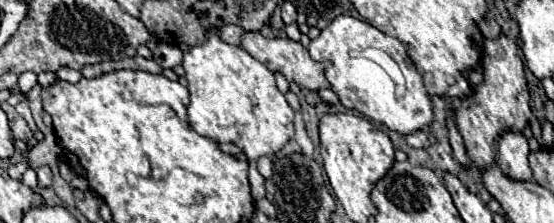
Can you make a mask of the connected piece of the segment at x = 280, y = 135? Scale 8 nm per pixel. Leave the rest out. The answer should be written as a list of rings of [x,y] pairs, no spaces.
[[[209,29],[207,41],[185,53],[183,69],[191,93],[191,103],[187,107],[191,127],[207,139],[241,147],[249,163],[251,195],[255,201],[264,198],[265,179],[256,168],[257,159],[277,153],[291,141],[295,119],[293,109],[275,85],[273,73],[263,63],[255,61],[243,47],[221,41],[217,29]]]

